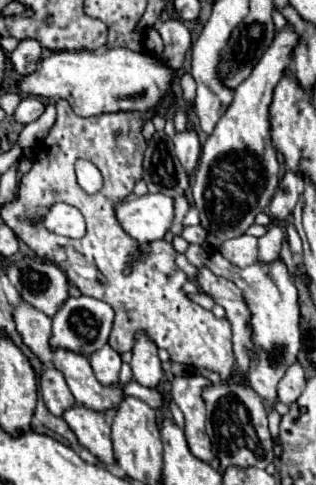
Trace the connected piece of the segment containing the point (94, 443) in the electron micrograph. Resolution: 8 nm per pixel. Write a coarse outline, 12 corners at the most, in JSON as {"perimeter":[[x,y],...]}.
{"perimeter":[[81,404],[65,422],[99,462],[115,464],[111,422],[115,410]]}

